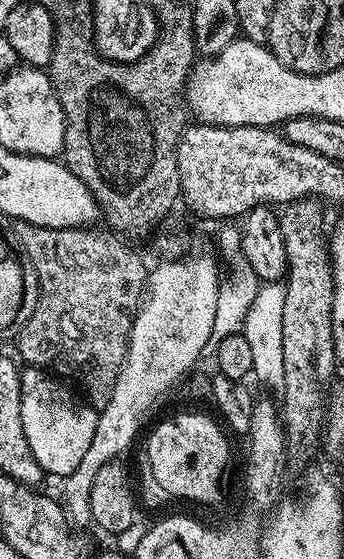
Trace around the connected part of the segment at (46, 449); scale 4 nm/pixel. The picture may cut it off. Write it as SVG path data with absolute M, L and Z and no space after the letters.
M27 366L21 376L20 421L24 425L24 437L28 437L28 449L32 449L32 457L36 457L47 476L71 475L84 458L88 445L92 445L98 411L89 402L81 398L78 400L65 387L65 382L45 370Z

